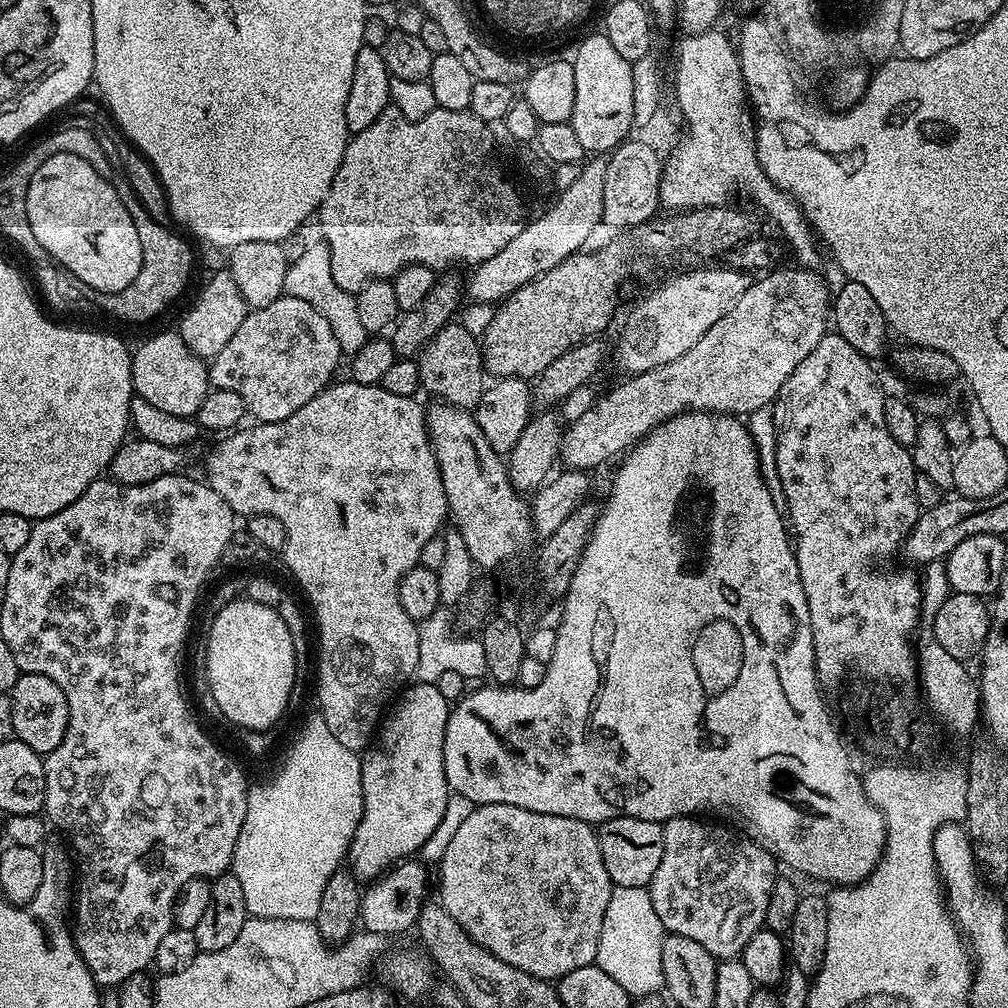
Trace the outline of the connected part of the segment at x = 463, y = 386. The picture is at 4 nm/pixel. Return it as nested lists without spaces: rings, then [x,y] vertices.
[[[449,322],[438,330],[418,353],[420,383],[433,392],[437,401],[453,404],[459,408],[475,409],[486,387],[486,369],[482,355],[482,344],[472,337],[468,328]]]

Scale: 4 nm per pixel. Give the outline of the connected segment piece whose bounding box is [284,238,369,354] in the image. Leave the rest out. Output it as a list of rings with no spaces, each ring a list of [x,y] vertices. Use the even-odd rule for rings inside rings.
[[[316,238],[313,244],[305,243],[301,247],[301,256],[289,263],[284,279],[284,295],[302,298],[302,302],[310,302],[310,306],[314,306],[314,310],[318,310],[318,314],[322,314],[322,318],[330,322],[330,330],[334,330],[334,338],[338,338],[341,353],[353,354],[366,343],[369,333],[360,321],[355,295],[342,290],[342,286],[334,282],[330,250],[323,239]]]

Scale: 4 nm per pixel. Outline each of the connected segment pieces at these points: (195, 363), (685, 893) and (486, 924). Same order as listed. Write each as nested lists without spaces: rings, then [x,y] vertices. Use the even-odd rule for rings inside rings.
[[[175,331],[160,332],[132,352],[132,391],[167,413],[195,417],[198,406],[210,391],[208,364],[188,349]]]
[[[675,816],[665,821],[662,859],[648,891],[656,915],[669,935],[693,939],[717,960],[735,959],[743,953],[750,938],[763,929],[770,892],[778,879],[778,864],[770,853],[766,856],[752,856],[753,841],[748,837],[744,839],[744,844],[732,844],[733,829],[720,824],[716,832],[712,832],[714,822],[702,821],[689,816]],[[704,888],[712,892],[712,900],[708,900],[708,904],[704,904]]]
[[[482,804],[473,807],[470,818],[466,818],[466,822],[462,822],[462,827],[454,834],[450,846],[446,846],[446,854],[444,859],[439,861],[438,868],[440,868],[439,903],[444,905],[450,918],[454,918],[454,922],[458,922],[458,926],[462,926],[462,930],[466,930],[466,934],[470,934],[474,943],[490,950],[490,954],[502,958],[502,962],[510,962],[510,966],[518,966],[518,970],[526,970],[526,974],[549,982],[555,982],[561,976],[570,974],[570,970],[596,963],[603,919],[606,916],[606,908],[610,903],[614,885],[610,874],[606,874],[606,862],[602,862],[600,839],[597,829],[593,825],[569,816],[538,814],[534,810],[526,810],[522,806]]]

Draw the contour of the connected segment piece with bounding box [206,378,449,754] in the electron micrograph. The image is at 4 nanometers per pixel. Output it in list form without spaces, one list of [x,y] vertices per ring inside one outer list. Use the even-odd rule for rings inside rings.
[[[351,378],[345,380],[345,384],[333,382],[327,388],[323,388],[317,396],[310,398],[310,402],[306,402],[306,406],[294,410],[294,414],[290,414],[290,418],[286,418],[282,422],[270,422],[269,424],[256,422],[253,423],[253,428],[244,426],[225,435],[221,439],[224,441],[208,456],[206,483],[232,507],[232,511],[237,517],[273,516],[278,518],[278,522],[282,522],[282,526],[286,526],[286,546],[282,559],[288,563],[288,568],[292,571],[293,578],[300,583],[301,590],[308,595],[308,600],[312,603],[313,610],[316,611],[316,624],[320,627],[320,644],[318,640],[320,708],[318,708],[318,712],[324,717],[326,726],[330,726],[330,734],[334,734],[334,738],[338,738],[338,742],[342,742],[342,746],[346,746],[351,752],[360,754],[373,743],[374,737],[381,727],[382,717],[389,707],[388,699],[392,695],[395,697],[416,675],[419,658],[419,630],[417,621],[409,618],[406,610],[402,610],[400,579],[411,568],[420,564],[422,546],[426,546],[426,542],[433,540],[437,533],[445,527],[443,524],[444,520],[446,524],[449,511],[448,499],[440,477],[440,467],[432,453],[432,441],[428,438],[428,425],[424,423],[425,409],[422,404],[420,408],[419,399],[394,394],[379,383],[360,385]]]

